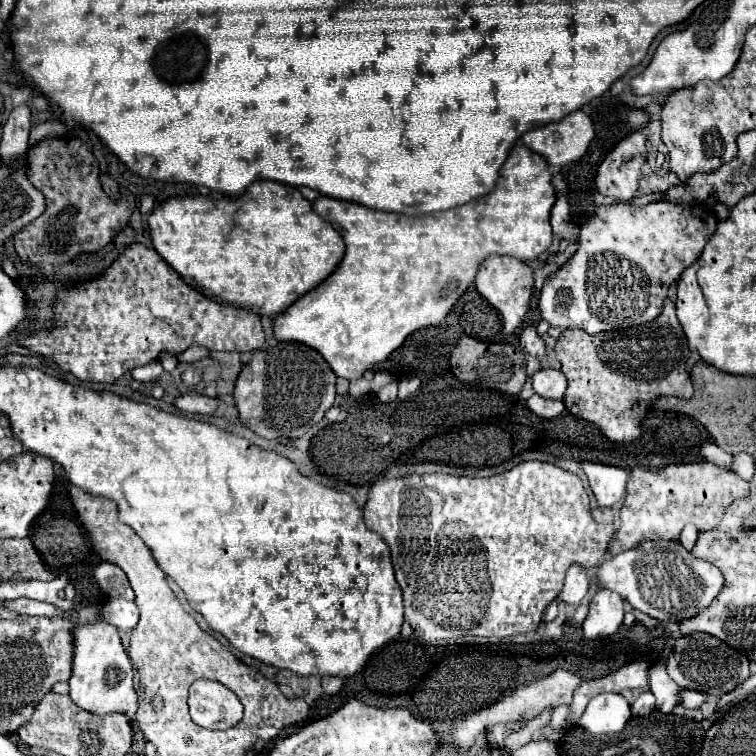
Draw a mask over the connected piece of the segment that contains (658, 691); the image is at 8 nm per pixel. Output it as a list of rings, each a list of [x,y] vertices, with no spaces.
[[[655,664],[649,668],[649,690],[653,692],[653,696],[657,698],[657,710],[669,714],[673,708],[677,708],[677,694],[681,692],[679,686],[669,678],[669,674],[661,664]]]

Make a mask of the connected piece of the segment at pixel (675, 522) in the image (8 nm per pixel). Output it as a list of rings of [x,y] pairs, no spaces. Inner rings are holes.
[[[693,462],[693,464],[669,464],[659,472],[649,472],[645,468],[633,468],[631,480],[627,482],[627,496],[621,508],[619,526],[611,538],[611,544],[607,548],[609,554],[619,554],[623,550],[635,548],[641,540],[677,540],[685,524],[695,524],[699,532],[711,530],[719,524],[723,518],[723,512],[731,502],[737,498],[749,496],[749,482],[745,482],[741,476],[737,476],[733,470],[725,470],[721,466],[715,466],[711,462]]]

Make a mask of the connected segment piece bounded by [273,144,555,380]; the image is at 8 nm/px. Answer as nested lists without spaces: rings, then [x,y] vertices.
[[[515,144],[503,164],[505,166],[499,170],[499,180],[493,192],[481,200],[437,214],[403,216],[319,196],[315,200],[317,204],[313,202],[313,208],[341,234],[345,254],[329,278],[273,318],[275,338],[279,342],[299,342],[315,348],[327,360],[335,376],[355,380],[361,378],[365,370],[387,360],[387,356],[399,348],[411,332],[439,324],[467,286],[473,284],[483,258],[491,254],[507,254],[527,262],[547,252],[553,238],[549,212],[555,204],[555,188],[551,186],[547,160],[537,152],[531,152],[527,146]]]

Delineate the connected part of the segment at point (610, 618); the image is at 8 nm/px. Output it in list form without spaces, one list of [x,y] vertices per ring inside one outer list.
[[[599,590],[583,620],[583,636],[587,640],[597,636],[611,636],[623,622],[623,598],[611,590]]]

